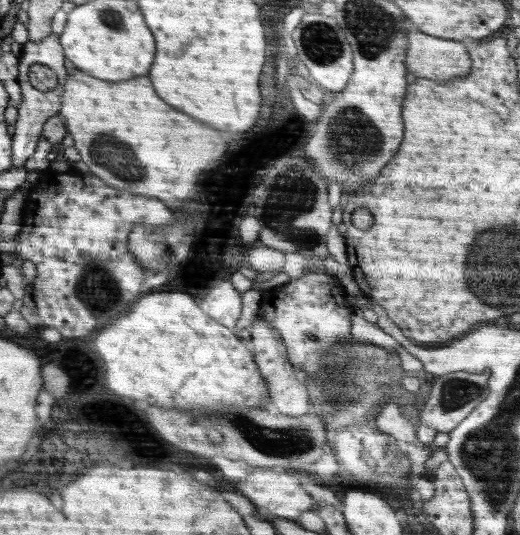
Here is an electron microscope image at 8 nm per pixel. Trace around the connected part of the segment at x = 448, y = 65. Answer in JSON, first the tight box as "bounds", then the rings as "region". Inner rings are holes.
{"bounds":[405,28,472,82],"region":[[[409,28],[406,37],[409,47],[405,52],[405,65],[415,77],[437,82],[449,81],[453,75],[469,74],[472,58],[463,42],[432,37],[415,28]]]}

